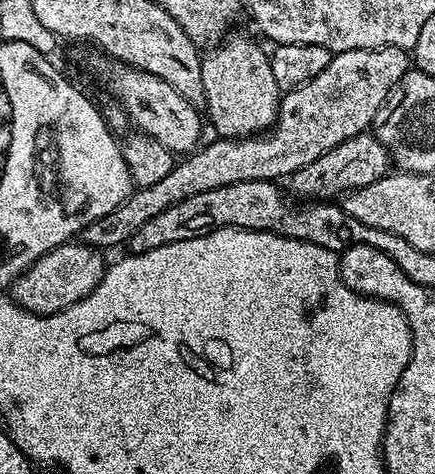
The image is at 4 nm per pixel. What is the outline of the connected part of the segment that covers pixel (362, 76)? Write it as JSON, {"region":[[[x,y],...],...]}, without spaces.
{"region":[[[380,47],[379,49],[357,49],[356,51],[344,51],[343,53],[335,53],[330,58],[328,67],[324,67],[324,71],[320,71],[320,75],[316,75],[316,79],[312,79],[306,85],[296,87],[292,92],[285,94],[281,98],[278,107],[278,117],[274,120],[273,125],[270,126],[265,135],[255,135],[253,137],[239,137],[237,139],[214,139],[211,145],[203,144],[197,151],[183,156],[181,160],[175,164],[172,171],[168,171],[168,175],[164,175],[164,179],[160,179],[160,183],[154,183],[152,187],[147,189],[135,188],[129,197],[124,199],[124,203],[120,203],[120,207],[116,207],[116,211],[112,211],[108,215],[104,215],[104,219],[98,219],[96,223],[90,223],[82,234],[81,240],[85,244],[90,245],[94,249],[101,249],[109,251],[114,249],[117,245],[125,246],[132,235],[136,235],[136,231],[140,231],[140,227],[144,227],[144,223],[148,223],[148,219],[155,218],[160,215],[160,211],[167,210],[172,207],[172,203],[180,203],[180,199],[192,199],[192,195],[200,195],[200,191],[212,191],[216,187],[224,187],[228,183],[240,183],[241,181],[273,181],[277,182],[278,177],[283,179],[289,178],[296,171],[300,171],[300,167],[308,167],[308,163],[312,163],[312,159],[320,159],[320,155],[324,155],[328,151],[332,151],[332,147],[336,147],[340,143],[344,143],[348,139],[352,139],[356,135],[367,132],[373,126],[376,115],[384,107],[384,103],[390,98],[390,92],[393,91],[400,83],[400,79],[405,73],[410,72],[412,68],[412,57],[409,52],[400,47]]]}

